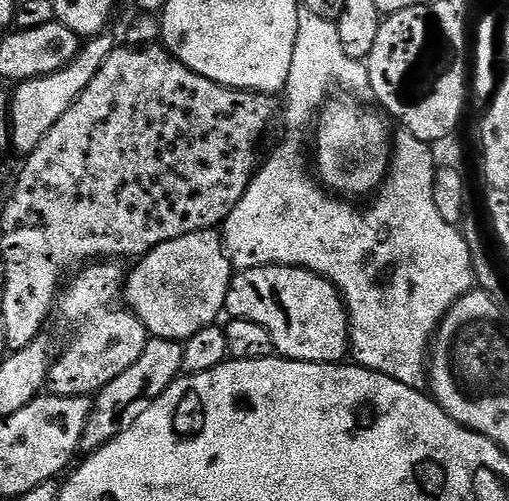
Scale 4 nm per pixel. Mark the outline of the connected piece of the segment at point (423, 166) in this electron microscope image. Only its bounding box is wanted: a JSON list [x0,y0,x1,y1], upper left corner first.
[220,131,475,389]

